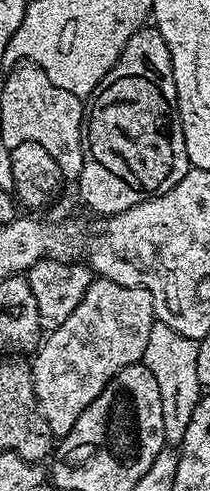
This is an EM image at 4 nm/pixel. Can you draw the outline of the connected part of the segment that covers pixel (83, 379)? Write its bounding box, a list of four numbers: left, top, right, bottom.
[32,277,155,436]

